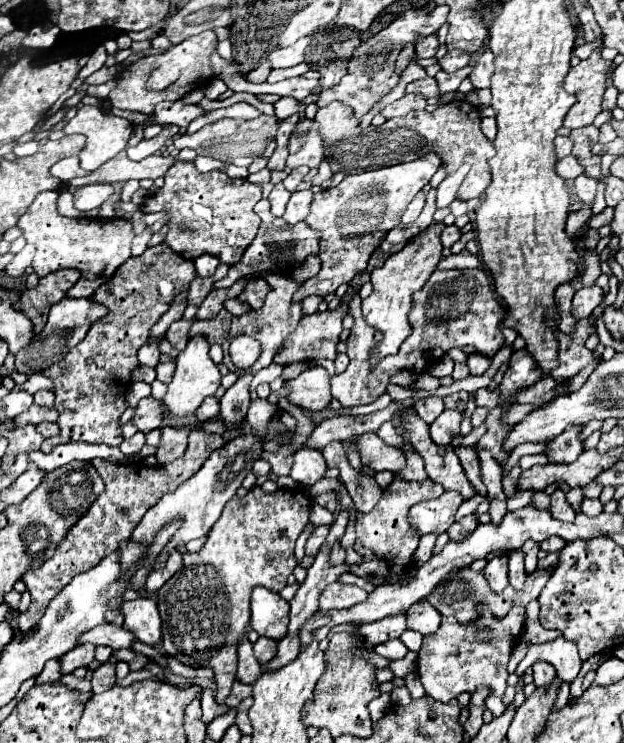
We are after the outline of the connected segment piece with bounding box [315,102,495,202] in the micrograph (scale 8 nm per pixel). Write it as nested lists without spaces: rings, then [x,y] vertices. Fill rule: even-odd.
[[[331,102],[329,106],[317,110],[315,120],[321,124],[319,130],[325,140],[325,156],[335,172],[357,174],[365,170],[375,170],[383,166],[395,166],[401,162],[417,160],[429,152],[435,152],[439,154],[443,162],[441,166],[447,170],[447,174],[453,174],[463,164],[471,164],[471,170],[457,192],[457,200],[467,202],[467,200],[479,198],[491,182],[487,160],[495,154],[495,148],[479,128],[479,122],[481,122],[479,110],[469,102],[467,102],[467,108],[465,108],[465,102],[449,102],[449,104],[437,106],[433,112],[411,112],[403,118],[391,118],[379,128],[369,126],[365,130],[359,128],[352,108],[341,102]]]

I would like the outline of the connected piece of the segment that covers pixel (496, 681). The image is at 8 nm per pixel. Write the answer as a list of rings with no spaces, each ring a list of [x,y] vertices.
[[[479,604],[479,618],[469,624],[459,624],[455,616],[443,616],[439,630],[423,638],[417,656],[417,674],[427,696],[439,702],[449,702],[463,692],[473,693],[479,686],[489,686],[491,694],[487,698],[487,708],[491,708],[495,718],[501,716],[507,708],[503,704],[503,692],[509,676],[507,662],[515,640],[523,630],[523,610],[525,608],[515,606],[507,616],[497,618],[491,614],[487,604]]]

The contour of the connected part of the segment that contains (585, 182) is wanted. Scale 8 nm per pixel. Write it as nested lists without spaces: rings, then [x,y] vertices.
[[[581,174],[575,178],[575,192],[577,192],[577,198],[587,204],[587,206],[593,206],[595,204],[595,196],[597,196],[597,180]]]

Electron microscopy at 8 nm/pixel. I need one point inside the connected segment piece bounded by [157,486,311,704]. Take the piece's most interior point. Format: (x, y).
(207, 609)

